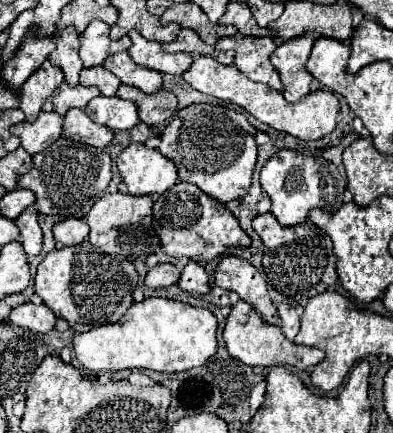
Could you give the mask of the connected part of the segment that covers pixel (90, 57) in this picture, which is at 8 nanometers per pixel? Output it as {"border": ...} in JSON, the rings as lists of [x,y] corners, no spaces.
{"border":[[[93,20],[85,32],[79,36],[81,38],[81,60],[85,64],[85,68],[93,68],[93,66],[101,66],[105,62],[105,58],[109,58],[111,54],[119,52],[119,50],[127,50],[131,40],[125,36],[119,42],[113,42],[109,38],[109,30],[111,26],[107,26],[101,20]]]}

